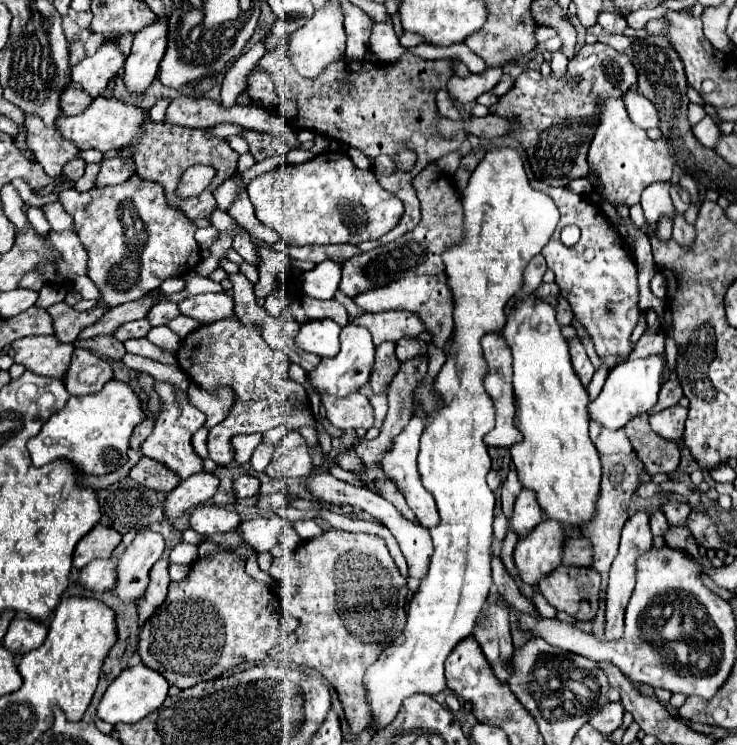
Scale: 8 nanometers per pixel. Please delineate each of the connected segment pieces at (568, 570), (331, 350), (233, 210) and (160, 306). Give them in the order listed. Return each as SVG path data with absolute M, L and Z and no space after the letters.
M558 566L538 582L538 592L558 612L566 612L576 620L592 620L598 612L600 574L588 566Z
M310 320L300 328L296 342L306 352L332 358L340 350L340 326L334 320Z
M240 188L238 191L238 200L230 206L227 213L232 216L240 226L246 229L251 237L260 238L260 240L264 240L264 242L270 244L270 246L274 246L274 244L280 242L280 236L278 236L274 230L264 228L255 217L254 207L245 189Z
M158 302L146 314L146 318L150 320L150 324L166 324L174 316L178 316L176 302Z

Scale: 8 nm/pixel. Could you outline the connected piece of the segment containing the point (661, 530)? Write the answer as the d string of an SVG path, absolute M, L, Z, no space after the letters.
M652 512L652 516L650 516L650 528L652 528L654 536L664 536L670 526L668 526L666 516L662 512Z

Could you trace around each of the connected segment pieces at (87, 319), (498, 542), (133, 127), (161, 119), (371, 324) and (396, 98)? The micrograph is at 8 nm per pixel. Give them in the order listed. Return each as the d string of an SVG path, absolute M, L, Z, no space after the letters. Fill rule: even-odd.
M58 302L54 306L48 308L48 314L54 320L54 336L64 342L70 344L78 338L78 334L82 332L84 326L94 324L104 312L102 310L88 310L88 312L76 312L74 308L70 308L66 302Z
M496 514L494 518L494 550L500 550L502 546L502 540L504 540L504 532L506 532L506 526L508 526L508 520L504 518L504 514Z
M98 96L90 108L78 116L62 116L58 120L58 130L62 132L64 138L72 140L74 144L78 144L80 148L96 148L100 152L108 152L108 150L116 150L116 148L124 148L128 144L134 144L136 140L144 138L144 130L142 130L142 122L148 118L148 114L140 108L140 106L132 106L132 104L124 104L116 98L104 98Z
M158 100L152 108L150 108L150 120L158 122L158 124L166 124L166 108L168 108L168 100Z
M380 312L380 314L364 314L356 318L354 322L366 326L374 338L374 344L382 344L386 340L396 342L398 338L404 338L404 334L422 334L424 322L418 314L412 312Z
M282 48L274 50L272 54L266 54L258 60L258 64L254 66L254 70L250 72L250 76L254 72L266 72L274 86L276 86L276 94L280 96L280 106L278 106L278 112L284 116L286 124L290 128L308 128L312 132L316 132L318 136L324 136L326 140L332 140L332 142L342 142L342 144L348 144L348 146L354 146L358 150L362 150L370 164L374 164L376 156L380 154L394 154L396 150L400 148L410 148L418 154L418 162L412 170L412 174L394 174L394 176L376 176L378 184L392 192L394 196L398 196L402 202L404 202L404 216L400 220L400 224L388 232L386 236L380 238L382 244L388 244L396 238L400 238L402 234L414 230L414 226L420 222L420 208L418 208L418 198L416 198L416 190L410 186L412 178L424 170L430 162L442 158L444 154L448 152L454 152L460 148L460 142L464 138L466 132L472 132L476 136L484 136L488 140L498 140L498 138L504 138L512 132L514 128L514 120L512 118L500 118L496 114L490 114L490 116L484 116L484 118L472 118L470 122L452 122L448 118L444 118L438 108L436 108L436 102L432 100L432 90L438 90L438 88L446 88L446 82L450 76L454 76L454 68L456 64L460 62L460 58L444 58L444 60L424 60L424 58L418 58L410 52L406 52L404 56L400 56L400 60L392 62L392 64L380 64L380 62L368 62L368 60L352 60L352 58L340 58L338 62L332 62L330 66L326 66L322 70L322 74L314 80L308 80L308 78L302 78L298 76L294 64L290 62L290 54L284 52Z

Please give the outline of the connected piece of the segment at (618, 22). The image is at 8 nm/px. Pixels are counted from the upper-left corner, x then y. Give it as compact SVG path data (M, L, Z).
M602 12L602 14L598 16L598 24L600 24L606 32L612 32L612 34L624 34L624 30L628 28L626 18L616 16L616 14L608 14L608 12Z

